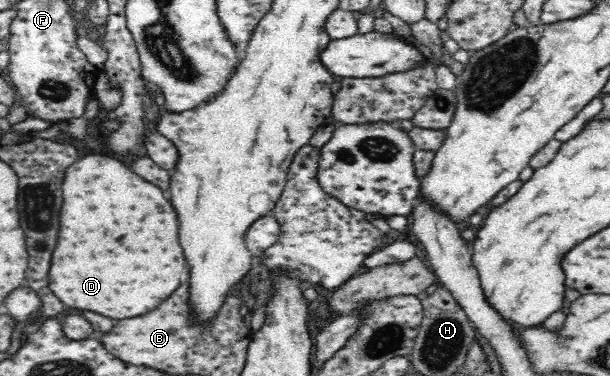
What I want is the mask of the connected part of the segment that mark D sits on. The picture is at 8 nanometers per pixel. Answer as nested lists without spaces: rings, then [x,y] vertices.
[[[92,154],[80,158],[66,170],[62,190],[64,204],[60,210],[60,234],[52,254],[48,286],[64,306],[124,320],[154,310],[180,286],[188,260],[178,242],[176,214],[168,200],[164,200],[160,188],[134,174],[122,162]]]

